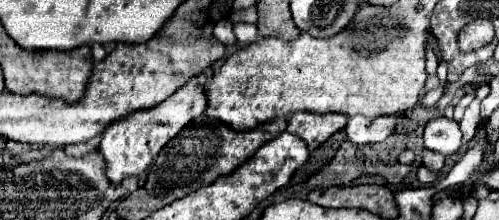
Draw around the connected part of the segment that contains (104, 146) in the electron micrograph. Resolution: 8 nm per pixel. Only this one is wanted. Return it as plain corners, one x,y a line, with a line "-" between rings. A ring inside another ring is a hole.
205,72
199,76
193,76
187,84
183,84
175,94
171,94
161,104
147,108
147,110
131,112
127,116
123,116
121,120
115,120
113,124
107,126
107,130
103,132
99,150
105,156
107,176
111,178
111,182
119,184
123,180
123,176
141,174
155,160
155,156
161,152
161,148
173,136
179,134
181,128
185,128
191,120
195,120
195,116
201,116
205,112
205,108
207,108
205,82
207,82

